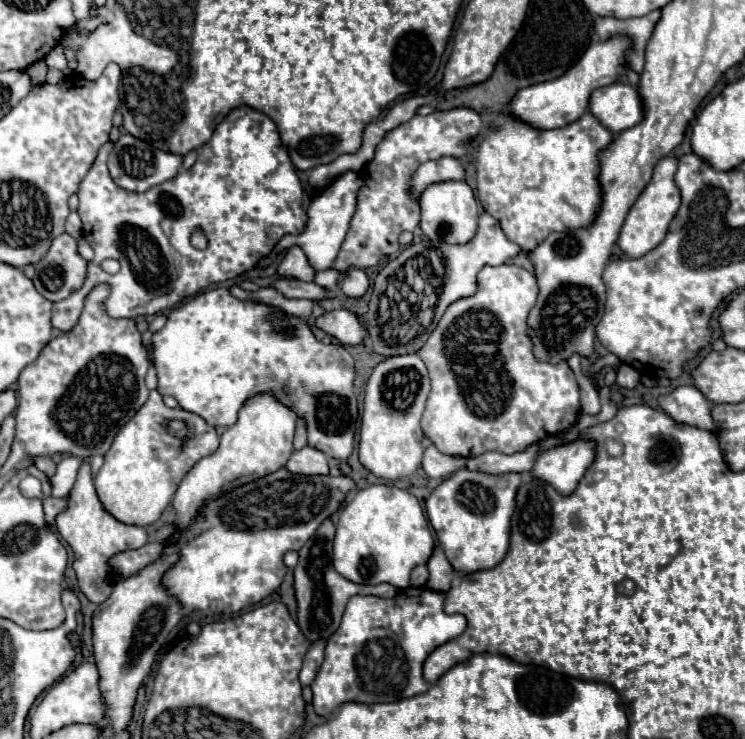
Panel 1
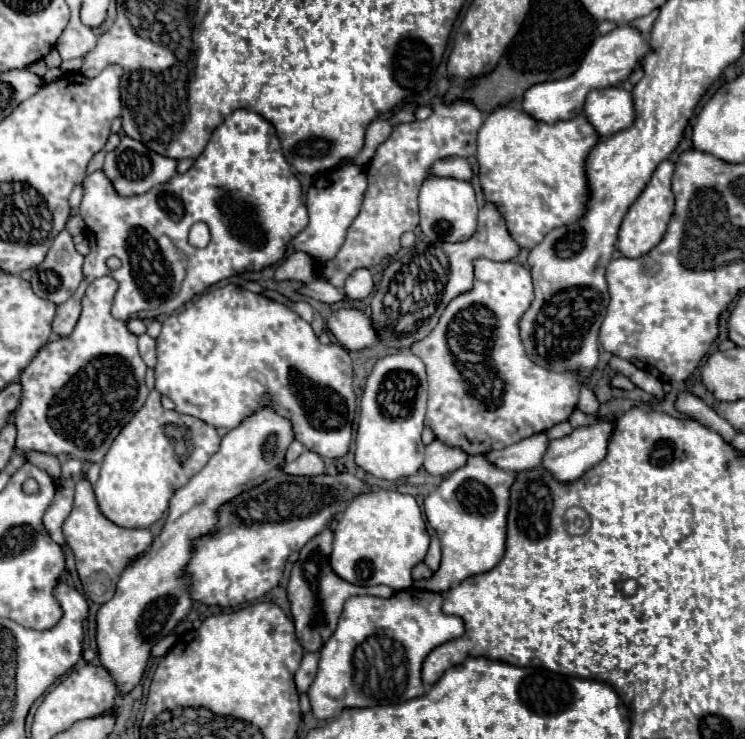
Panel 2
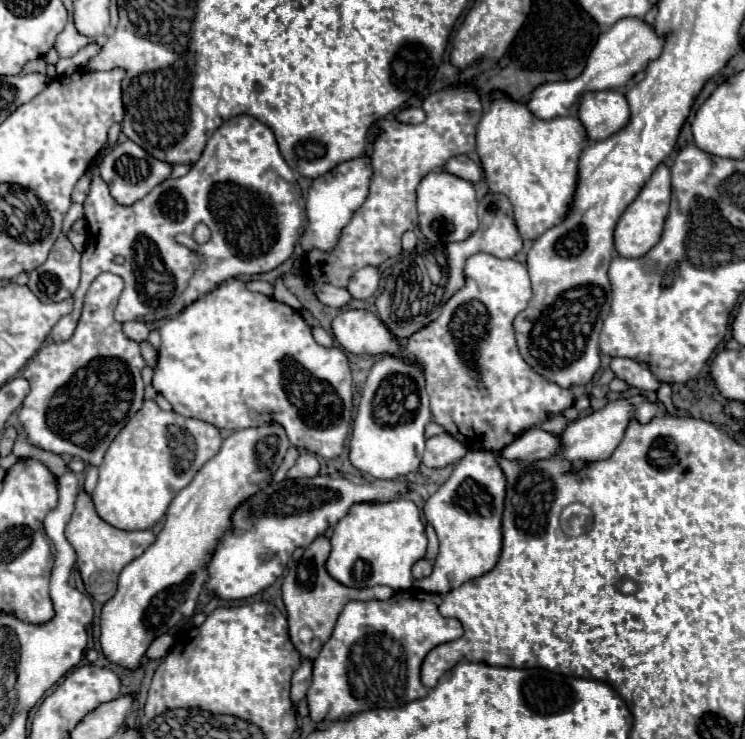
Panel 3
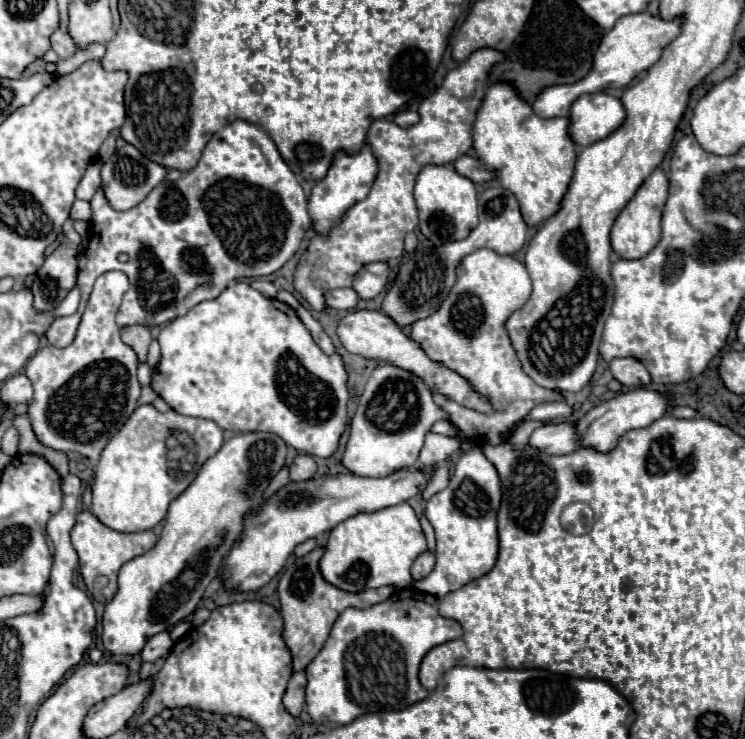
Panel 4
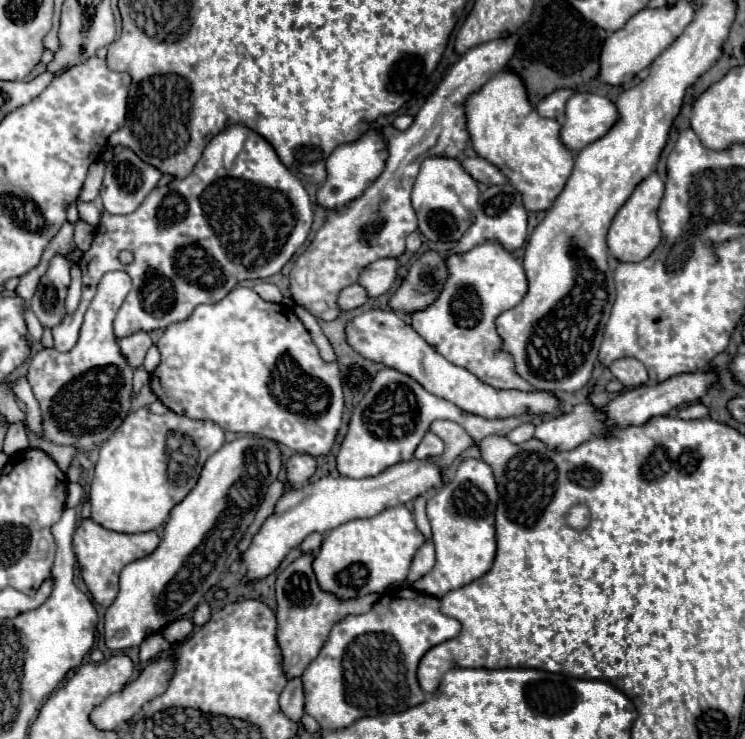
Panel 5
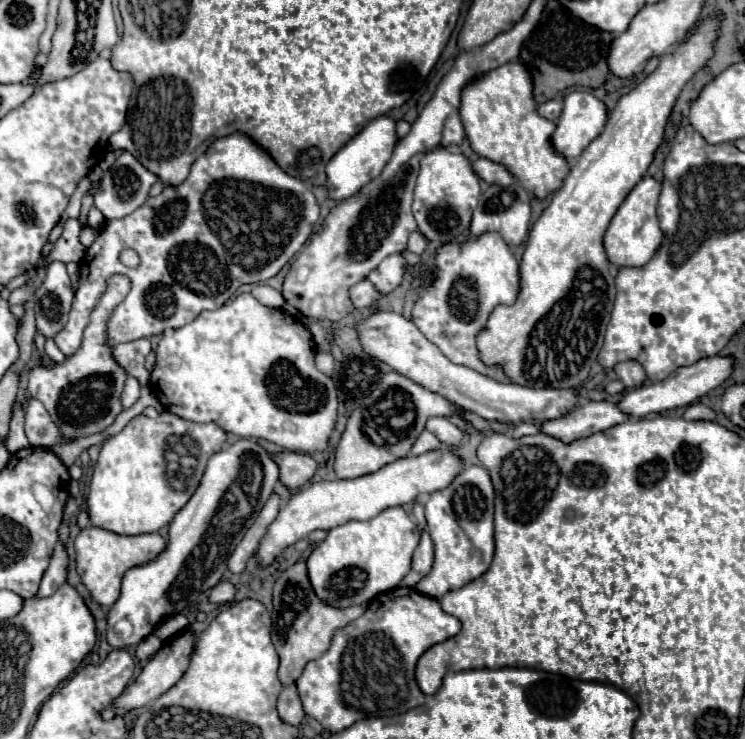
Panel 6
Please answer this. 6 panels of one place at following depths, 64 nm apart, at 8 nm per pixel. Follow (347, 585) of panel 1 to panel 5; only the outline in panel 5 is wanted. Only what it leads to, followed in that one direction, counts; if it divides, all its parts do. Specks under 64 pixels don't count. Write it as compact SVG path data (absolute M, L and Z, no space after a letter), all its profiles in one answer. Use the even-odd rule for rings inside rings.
M302 554L294 560L286 570L276 578L276 600L278 600L278 644L284 654L284 670L288 678L302 676L304 668L318 656L320 648L328 640L328 632L332 626L348 614L364 614L368 612L380 594L366 594L362 598L340 600L338 596L324 592L318 586L318 580L312 570L314 554Z

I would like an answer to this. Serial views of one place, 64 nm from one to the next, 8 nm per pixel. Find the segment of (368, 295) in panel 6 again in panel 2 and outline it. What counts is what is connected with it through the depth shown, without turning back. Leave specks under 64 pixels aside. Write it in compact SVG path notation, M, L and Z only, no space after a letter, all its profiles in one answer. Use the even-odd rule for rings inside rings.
M320 276L320 280L312 280L308 284L302 284L298 288L298 294L302 296L308 296L308 298L314 298L314 300L320 300L320 302L326 302L326 304L334 304L334 302L340 302L344 296L338 288L334 288L332 284L328 282L322 282L326 280L324 276Z

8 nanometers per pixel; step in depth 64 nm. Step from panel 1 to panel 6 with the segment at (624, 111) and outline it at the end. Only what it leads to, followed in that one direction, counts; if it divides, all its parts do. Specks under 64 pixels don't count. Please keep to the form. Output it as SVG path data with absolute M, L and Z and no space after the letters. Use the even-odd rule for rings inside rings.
M570 92L564 98L564 110L556 124L552 144L558 154L576 158L604 130L608 108L588 92Z

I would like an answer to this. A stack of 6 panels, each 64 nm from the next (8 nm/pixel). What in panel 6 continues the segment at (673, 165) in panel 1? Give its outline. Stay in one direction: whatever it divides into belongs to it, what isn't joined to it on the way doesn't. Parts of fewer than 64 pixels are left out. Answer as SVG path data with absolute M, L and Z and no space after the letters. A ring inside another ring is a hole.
M644 176L634 188L632 192L626 196L626 200L620 204L618 212L614 214L606 236L604 236L604 248L608 254L608 260L616 266L640 266L646 264L656 248L660 246L664 234L658 226L658 218L656 218L656 204L658 204L658 196L660 196L660 188L662 184L652 178L652 176Z

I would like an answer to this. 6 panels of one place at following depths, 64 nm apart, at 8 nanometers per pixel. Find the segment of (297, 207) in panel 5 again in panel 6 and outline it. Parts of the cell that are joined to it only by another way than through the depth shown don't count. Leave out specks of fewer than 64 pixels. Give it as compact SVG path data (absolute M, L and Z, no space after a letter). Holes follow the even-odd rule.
M234 132L230 136L216 138L192 164L192 170L182 184L166 186L158 196L150 196L130 216L106 220L96 242L84 254L84 264L80 262L80 288L74 296L68 324L56 334L54 342L66 356L72 356L80 348L88 316L100 298L100 292L104 292L108 276L112 274L130 276L132 290L110 318L110 346L162 334L168 328L180 328L192 322L204 308L220 308L220 304L232 298L242 284L264 282L276 276L284 264L288 264L290 258L304 246L318 216L320 208L316 198L304 186L304 182L286 174L268 154L268 150L256 144L248 134ZM126 248L132 248L140 256L138 268L128 268L120 262L118 256Z

